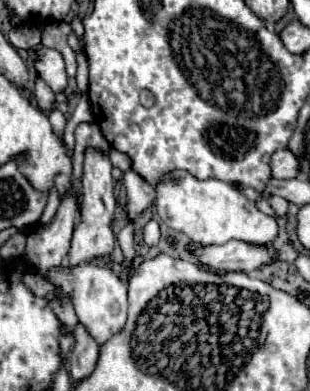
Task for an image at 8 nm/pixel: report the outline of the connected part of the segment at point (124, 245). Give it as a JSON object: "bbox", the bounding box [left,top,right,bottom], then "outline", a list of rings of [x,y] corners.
{"bbox":[119,225,135,265],"outline":[[[125,225],[119,233],[119,245],[123,249],[123,263],[125,265],[131,265],[131,259],[135,257],[135,249],[133,249],[133,231],[131,231],[131,225]]]}

